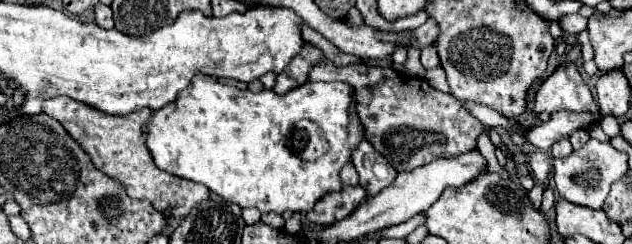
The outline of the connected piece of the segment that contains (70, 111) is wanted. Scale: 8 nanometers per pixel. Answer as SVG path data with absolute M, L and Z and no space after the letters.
M57 96L43 102L43 114L57 120L69 132L69 136L89 154L93 166L109 178L117 180L125 188L129 198L147 198L153 208L167 218L185 218L185 214L189 214L189 210L197 202L209 198L209 190L205 190L205 186L169 176L153 166L153 160L145 150L145 136L141 134L141 126L145 126L145 122L153 114L151 110L135 110L127 116L111 116L101 110L93 110L91 106L83 106L69 96Z

